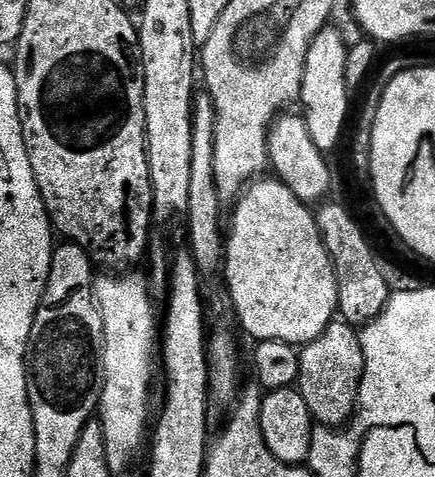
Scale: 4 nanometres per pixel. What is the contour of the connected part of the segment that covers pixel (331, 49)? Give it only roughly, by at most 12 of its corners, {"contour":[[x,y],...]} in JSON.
{"contour":[[313,38],[299,91],[313,142],[331,154],[347,124],[349,44]]}

